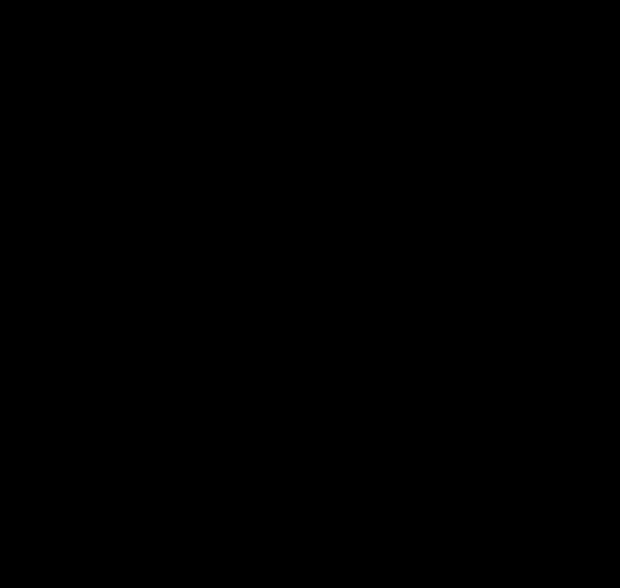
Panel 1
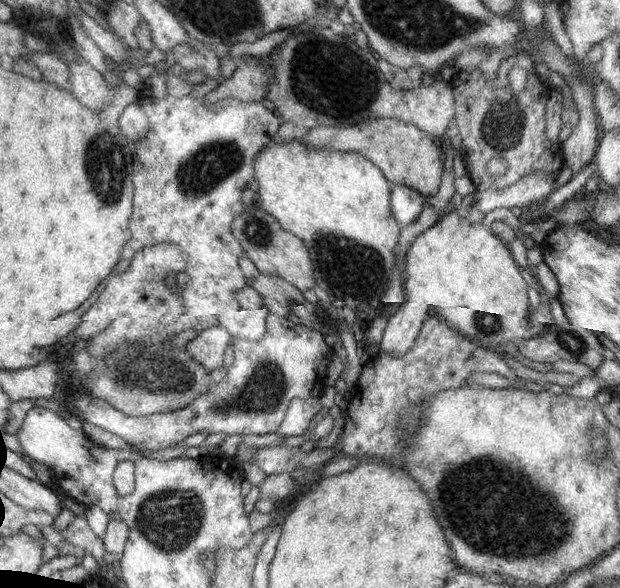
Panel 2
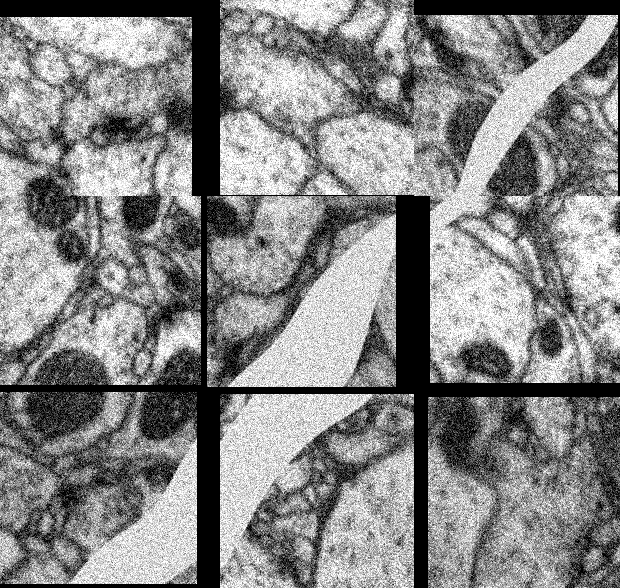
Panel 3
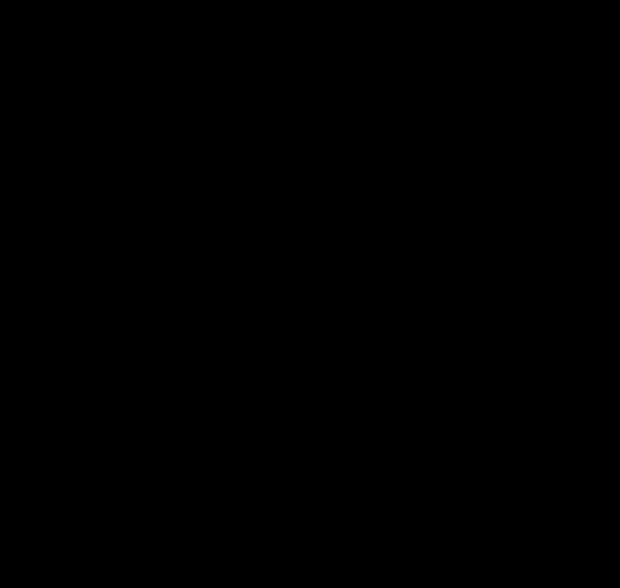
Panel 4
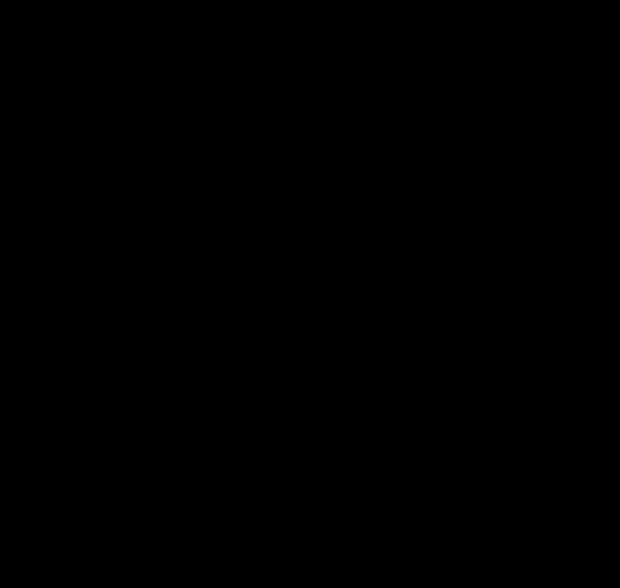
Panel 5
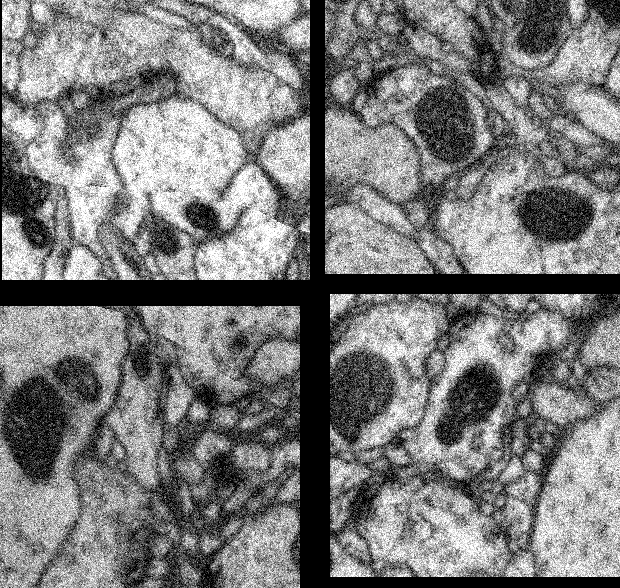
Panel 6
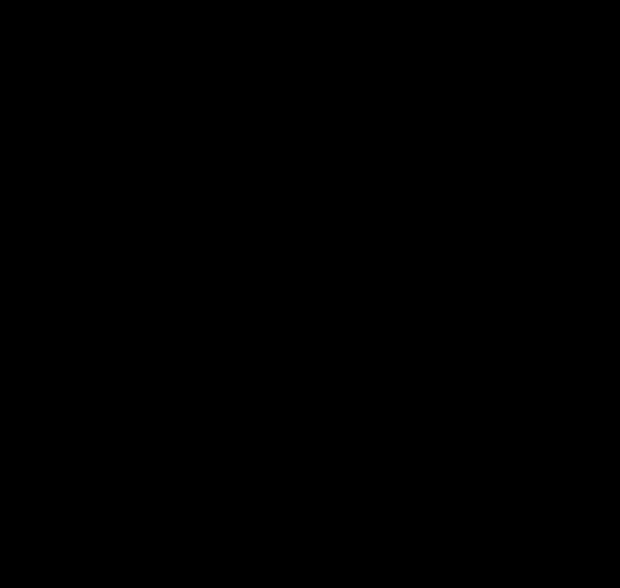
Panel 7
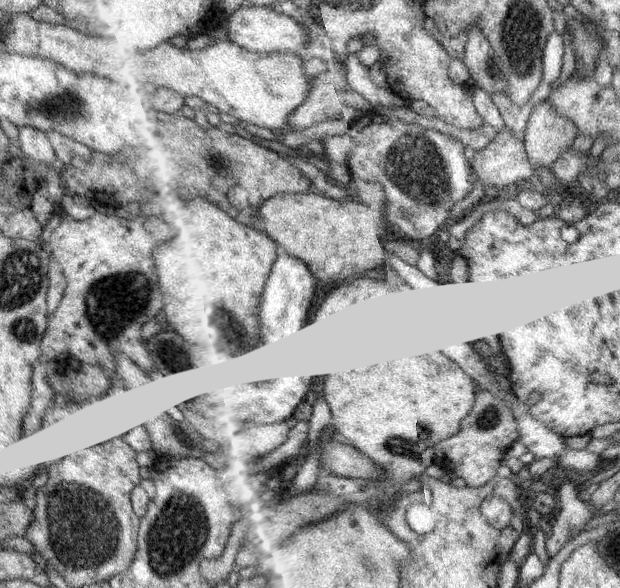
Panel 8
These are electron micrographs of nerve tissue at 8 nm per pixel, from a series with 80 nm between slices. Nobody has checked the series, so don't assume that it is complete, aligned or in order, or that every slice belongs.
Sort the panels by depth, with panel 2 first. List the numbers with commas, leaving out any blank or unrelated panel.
2, 8, 3, 6

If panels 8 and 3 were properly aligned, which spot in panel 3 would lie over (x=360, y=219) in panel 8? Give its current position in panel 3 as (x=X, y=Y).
(x=414, y=172)

